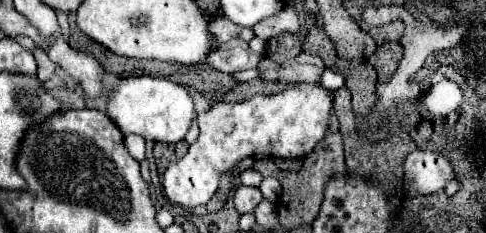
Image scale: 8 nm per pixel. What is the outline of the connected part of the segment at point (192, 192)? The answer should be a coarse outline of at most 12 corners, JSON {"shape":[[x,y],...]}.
{"shape":[[299,82],[219,102],[163,172],[171,204],[207,204],[243,158],[303,158],[331,92]]}

